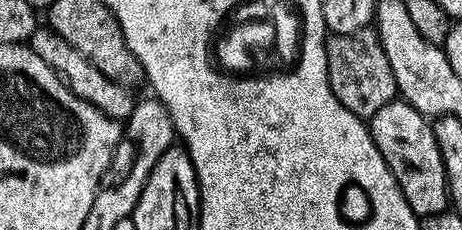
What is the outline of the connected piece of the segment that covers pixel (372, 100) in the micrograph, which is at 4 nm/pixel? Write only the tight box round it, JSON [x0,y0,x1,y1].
[324,27,398,119]

